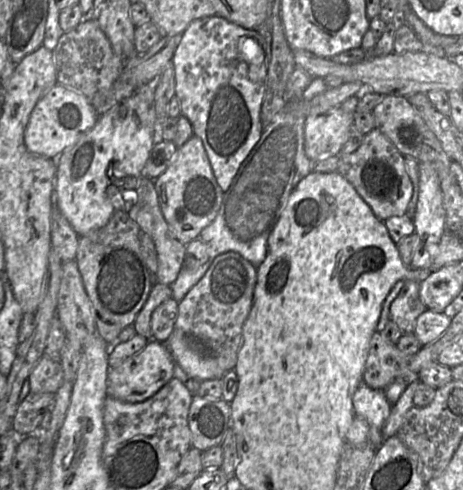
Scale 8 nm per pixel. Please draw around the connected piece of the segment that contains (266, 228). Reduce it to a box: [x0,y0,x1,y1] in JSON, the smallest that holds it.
[170,107,312,303]

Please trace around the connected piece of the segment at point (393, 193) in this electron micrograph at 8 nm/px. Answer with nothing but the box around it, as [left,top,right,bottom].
[337,129,413,222]

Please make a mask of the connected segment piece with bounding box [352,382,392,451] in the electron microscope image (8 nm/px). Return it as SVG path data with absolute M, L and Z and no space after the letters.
M361 382L353 395L353 408L356 417L364 419L369 427L369 443L378 451L384 442L382 428L387 421L392 404L383 390L375 390Z

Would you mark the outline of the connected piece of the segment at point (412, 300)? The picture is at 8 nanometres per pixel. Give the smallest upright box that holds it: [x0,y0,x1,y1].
[390,280,427,334]

